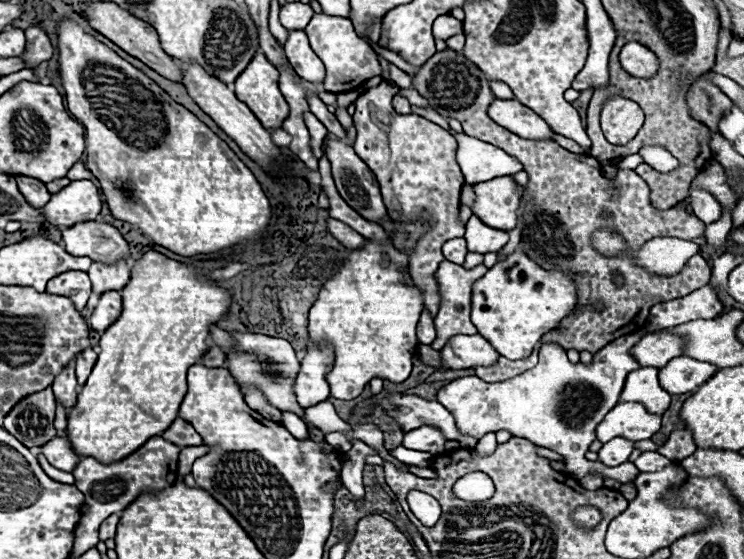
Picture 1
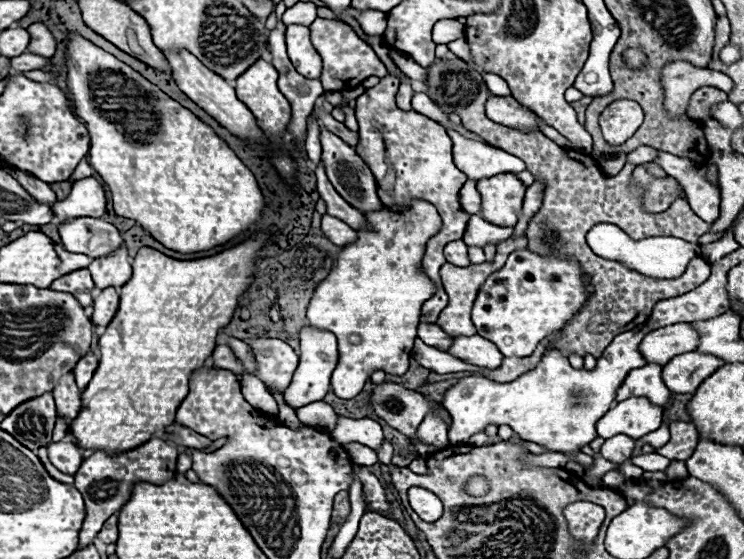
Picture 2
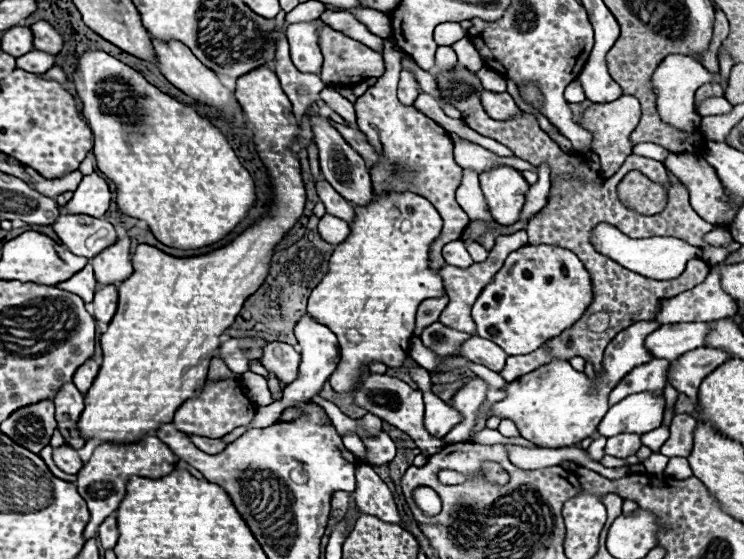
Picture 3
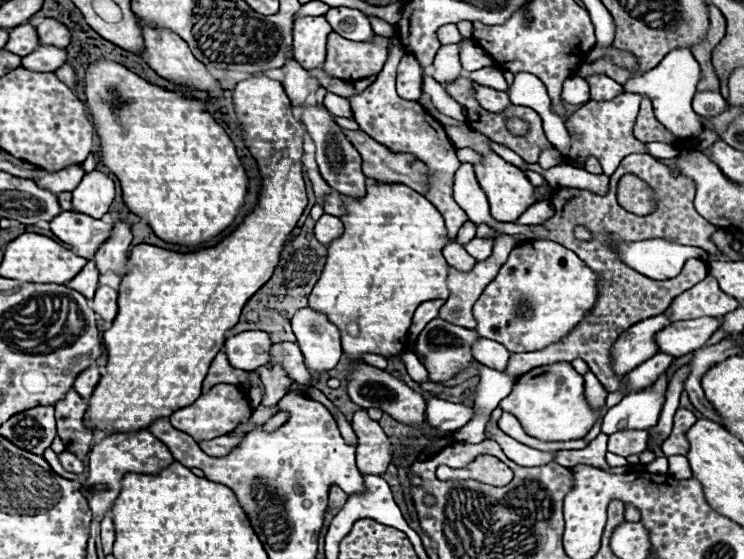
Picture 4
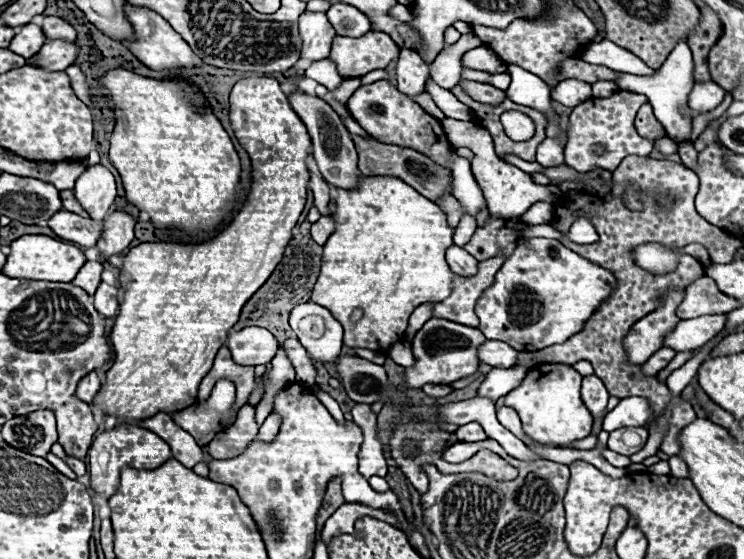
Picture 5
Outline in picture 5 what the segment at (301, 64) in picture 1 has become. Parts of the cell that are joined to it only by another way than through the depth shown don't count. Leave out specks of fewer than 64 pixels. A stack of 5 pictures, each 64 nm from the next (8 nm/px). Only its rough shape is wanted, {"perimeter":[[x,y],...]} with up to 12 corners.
{"perimeter":[[324,12],[300,16],[302,58],[322,60],[336,30]]}

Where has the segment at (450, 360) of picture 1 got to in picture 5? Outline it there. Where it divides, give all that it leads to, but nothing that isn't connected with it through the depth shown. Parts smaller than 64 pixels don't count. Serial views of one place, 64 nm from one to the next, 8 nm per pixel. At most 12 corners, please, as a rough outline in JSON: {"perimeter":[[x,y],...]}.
{"perimeter":[[486,340],[480,360],[510,368],[518,360],[518,350],[500,342]]}

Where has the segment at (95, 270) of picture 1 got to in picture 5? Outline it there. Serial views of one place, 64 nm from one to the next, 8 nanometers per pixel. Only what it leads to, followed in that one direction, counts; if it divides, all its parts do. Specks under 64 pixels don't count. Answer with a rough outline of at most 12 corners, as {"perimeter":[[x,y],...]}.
{"perimeter":[[124,210],[108,214],[96,244],[108,260],[134,240],[138,220]]}

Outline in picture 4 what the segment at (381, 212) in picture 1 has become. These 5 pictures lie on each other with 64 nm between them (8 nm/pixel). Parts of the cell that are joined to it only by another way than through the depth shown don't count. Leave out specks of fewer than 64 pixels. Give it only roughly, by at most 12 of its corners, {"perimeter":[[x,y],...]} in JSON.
{"perimeter":[[302,104],[322,178],[340,194],[364,196],[360,154],[334,116]]}

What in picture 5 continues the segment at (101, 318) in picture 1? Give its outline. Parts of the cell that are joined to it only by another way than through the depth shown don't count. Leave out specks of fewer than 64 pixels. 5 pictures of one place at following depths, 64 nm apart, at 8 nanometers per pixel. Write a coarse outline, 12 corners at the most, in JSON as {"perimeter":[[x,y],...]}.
{"perimeter":[[100,282],[94,306],[102,316],[114,318],[120,290]]}

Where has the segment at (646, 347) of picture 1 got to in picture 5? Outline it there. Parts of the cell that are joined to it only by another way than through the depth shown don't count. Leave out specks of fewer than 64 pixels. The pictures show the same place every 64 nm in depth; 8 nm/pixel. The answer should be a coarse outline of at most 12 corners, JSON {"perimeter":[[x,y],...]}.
{"perimeter":[[726,314],[680,320],[664,338],[676,352],[700,348],[720,330]]}

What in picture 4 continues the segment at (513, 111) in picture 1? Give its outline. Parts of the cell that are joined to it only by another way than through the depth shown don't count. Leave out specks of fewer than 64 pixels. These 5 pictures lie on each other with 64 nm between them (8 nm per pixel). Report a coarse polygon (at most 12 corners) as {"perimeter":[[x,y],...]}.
{"perimeter":[[474,84],[474,96],[482,108],[502,112],[510,106],[502,90]]}

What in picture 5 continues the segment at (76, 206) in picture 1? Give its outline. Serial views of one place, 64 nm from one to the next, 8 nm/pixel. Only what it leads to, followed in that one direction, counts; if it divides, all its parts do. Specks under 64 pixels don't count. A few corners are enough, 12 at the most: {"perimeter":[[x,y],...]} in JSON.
{"perimeter":[[88,166],[74,192],[100,222],[116,198],[114,176]]}

